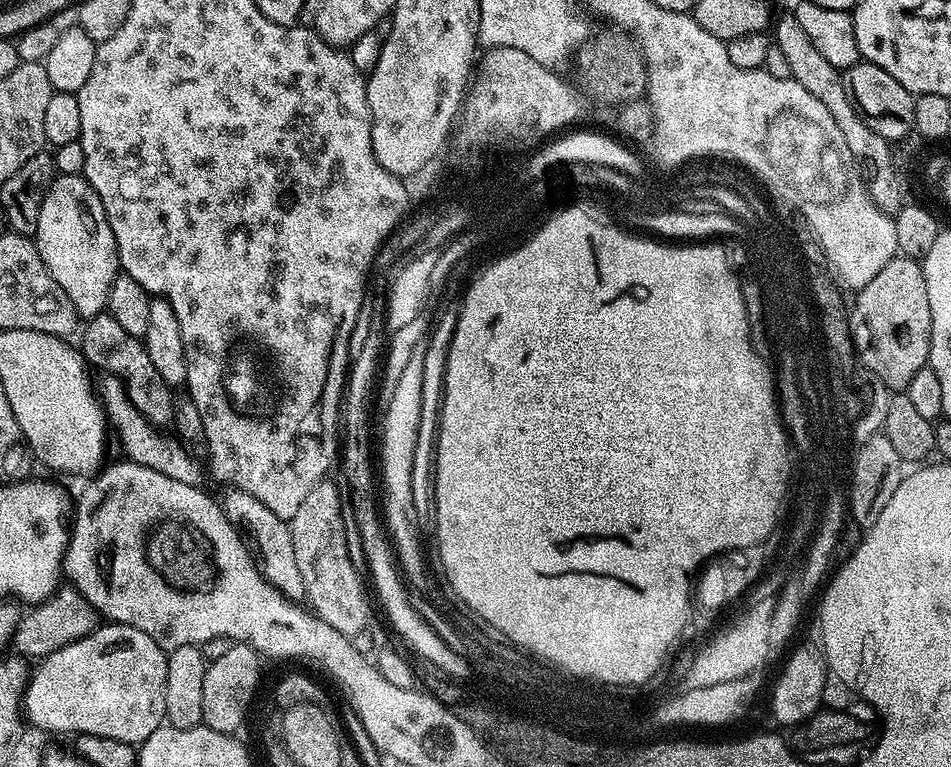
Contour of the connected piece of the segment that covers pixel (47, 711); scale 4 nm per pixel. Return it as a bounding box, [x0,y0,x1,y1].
[22,622,168,746]

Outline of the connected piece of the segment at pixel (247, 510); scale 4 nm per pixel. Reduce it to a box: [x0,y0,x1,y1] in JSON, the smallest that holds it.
[219,487,304,601]

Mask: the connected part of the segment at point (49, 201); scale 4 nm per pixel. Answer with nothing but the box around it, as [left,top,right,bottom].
[35,175,120,317]

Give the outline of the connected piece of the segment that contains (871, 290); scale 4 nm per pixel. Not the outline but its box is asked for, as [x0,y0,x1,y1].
[850,254,932,394]

